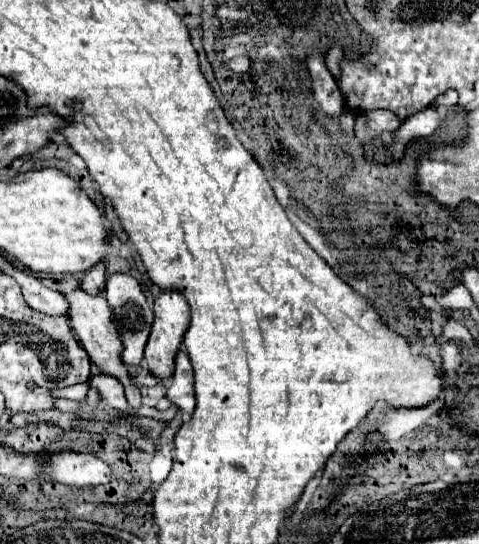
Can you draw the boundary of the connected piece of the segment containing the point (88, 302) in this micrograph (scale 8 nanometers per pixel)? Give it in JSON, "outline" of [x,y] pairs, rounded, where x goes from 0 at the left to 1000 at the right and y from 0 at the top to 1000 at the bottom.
{"outline":[[[159,531],[154,539],[138,542],[142,557],[146,557],[146,572],[142,572],[142,583],[150,590],[150,605],[163,619],[163,627],[171,631],[171,638],[184,645],[192,667],[209,678],[209,686],[225,689],[225,693],[242,693],[255,708],[259,708],[259,719],[263,719],[263,733],[276,748],[292,748],[292,715],[271,700],[271,686],[255,664],[255,627],[251,627],[251,616],[242,608],[242,597],[234,594],[234,579],[230,579],[230,564],[217,550],[217,542],[184,542],[175,539],[171,531]]]}

